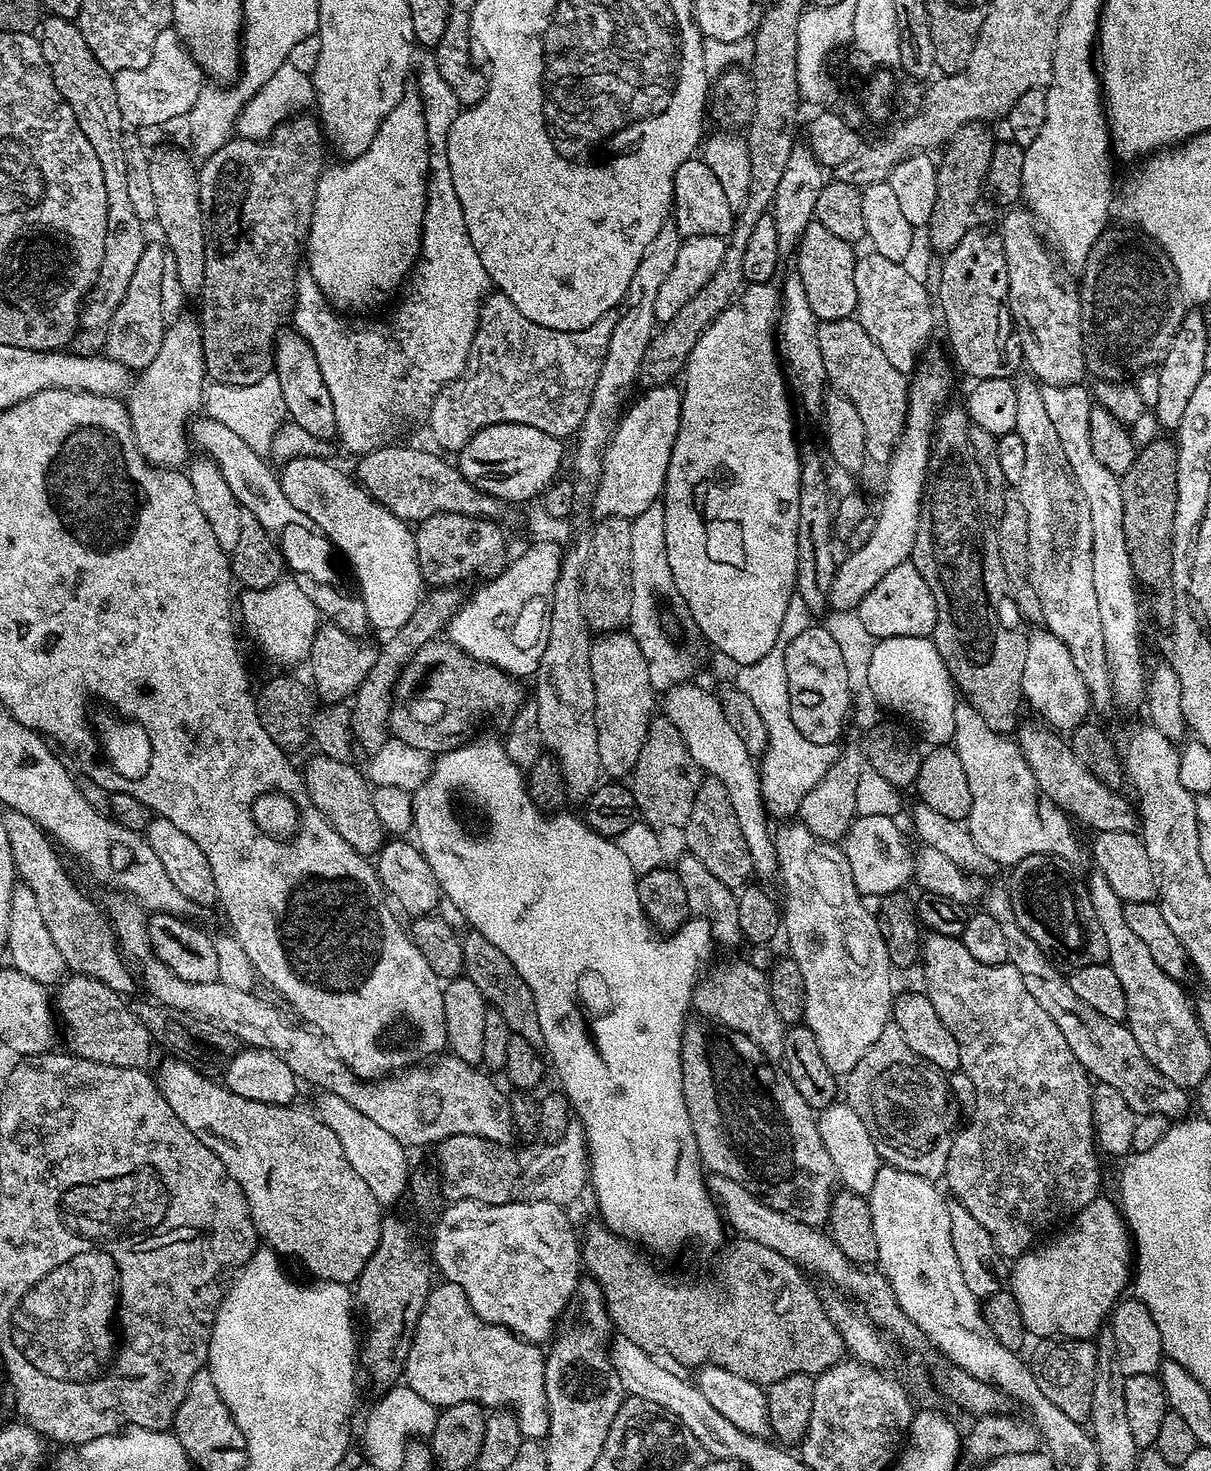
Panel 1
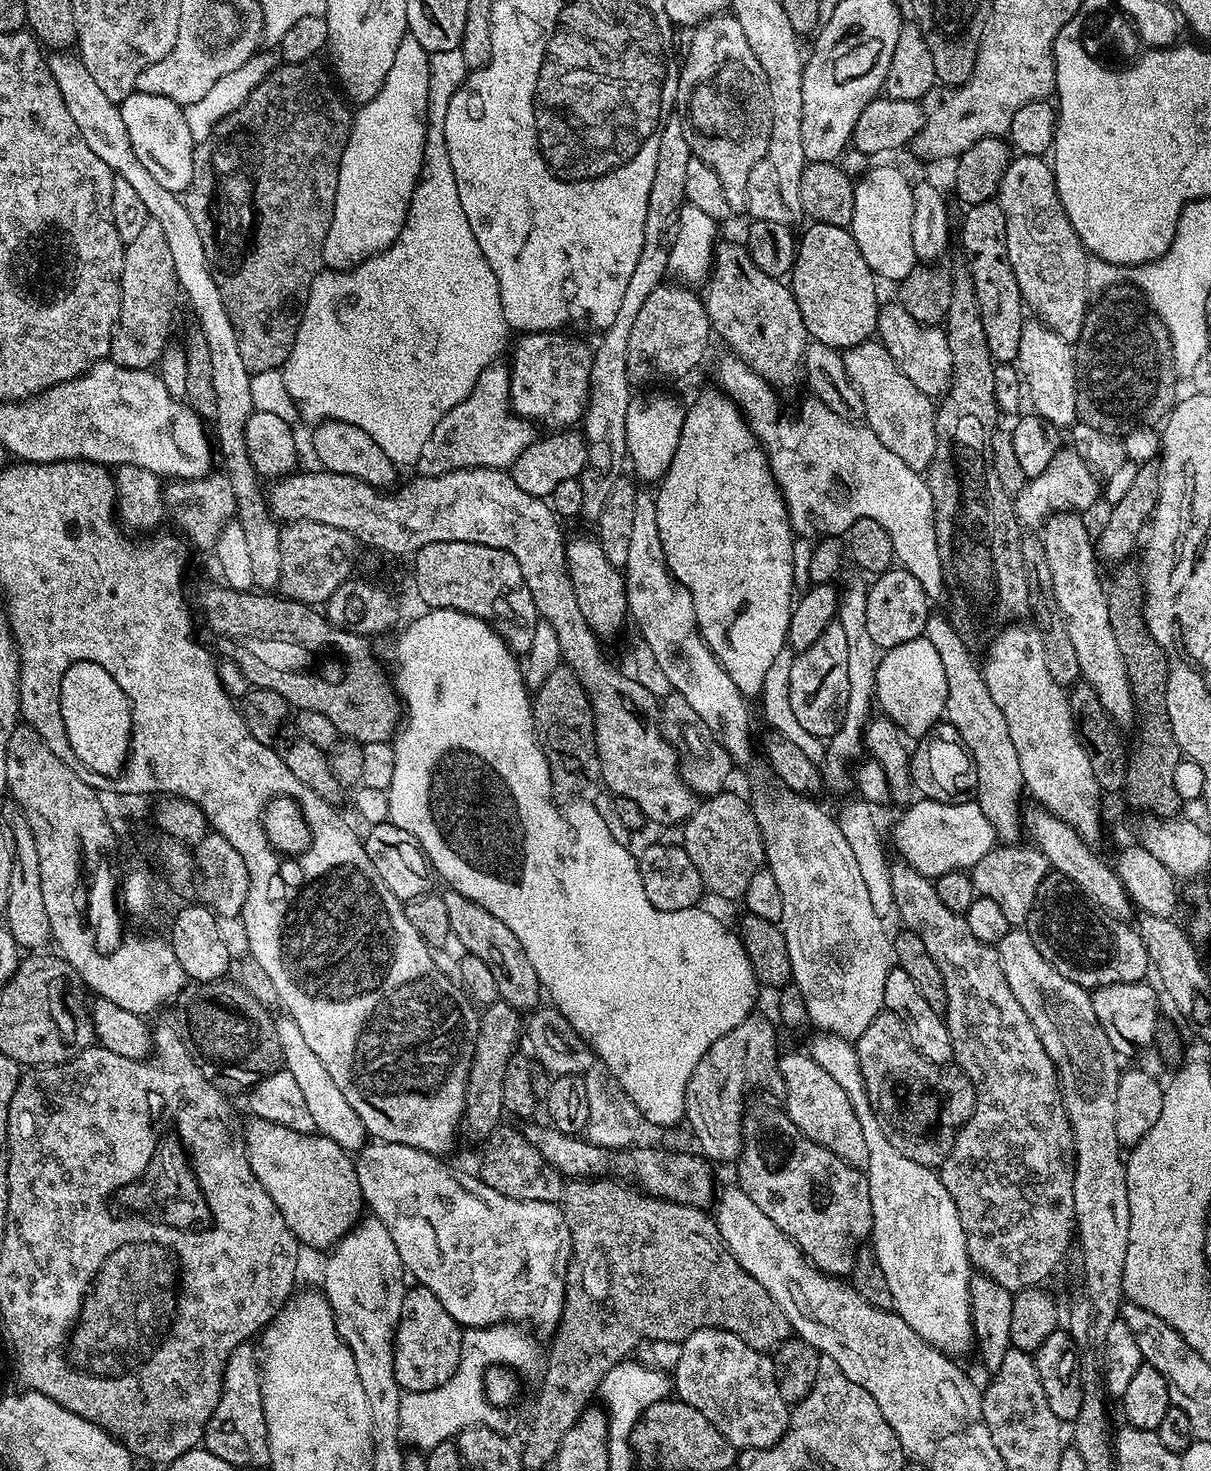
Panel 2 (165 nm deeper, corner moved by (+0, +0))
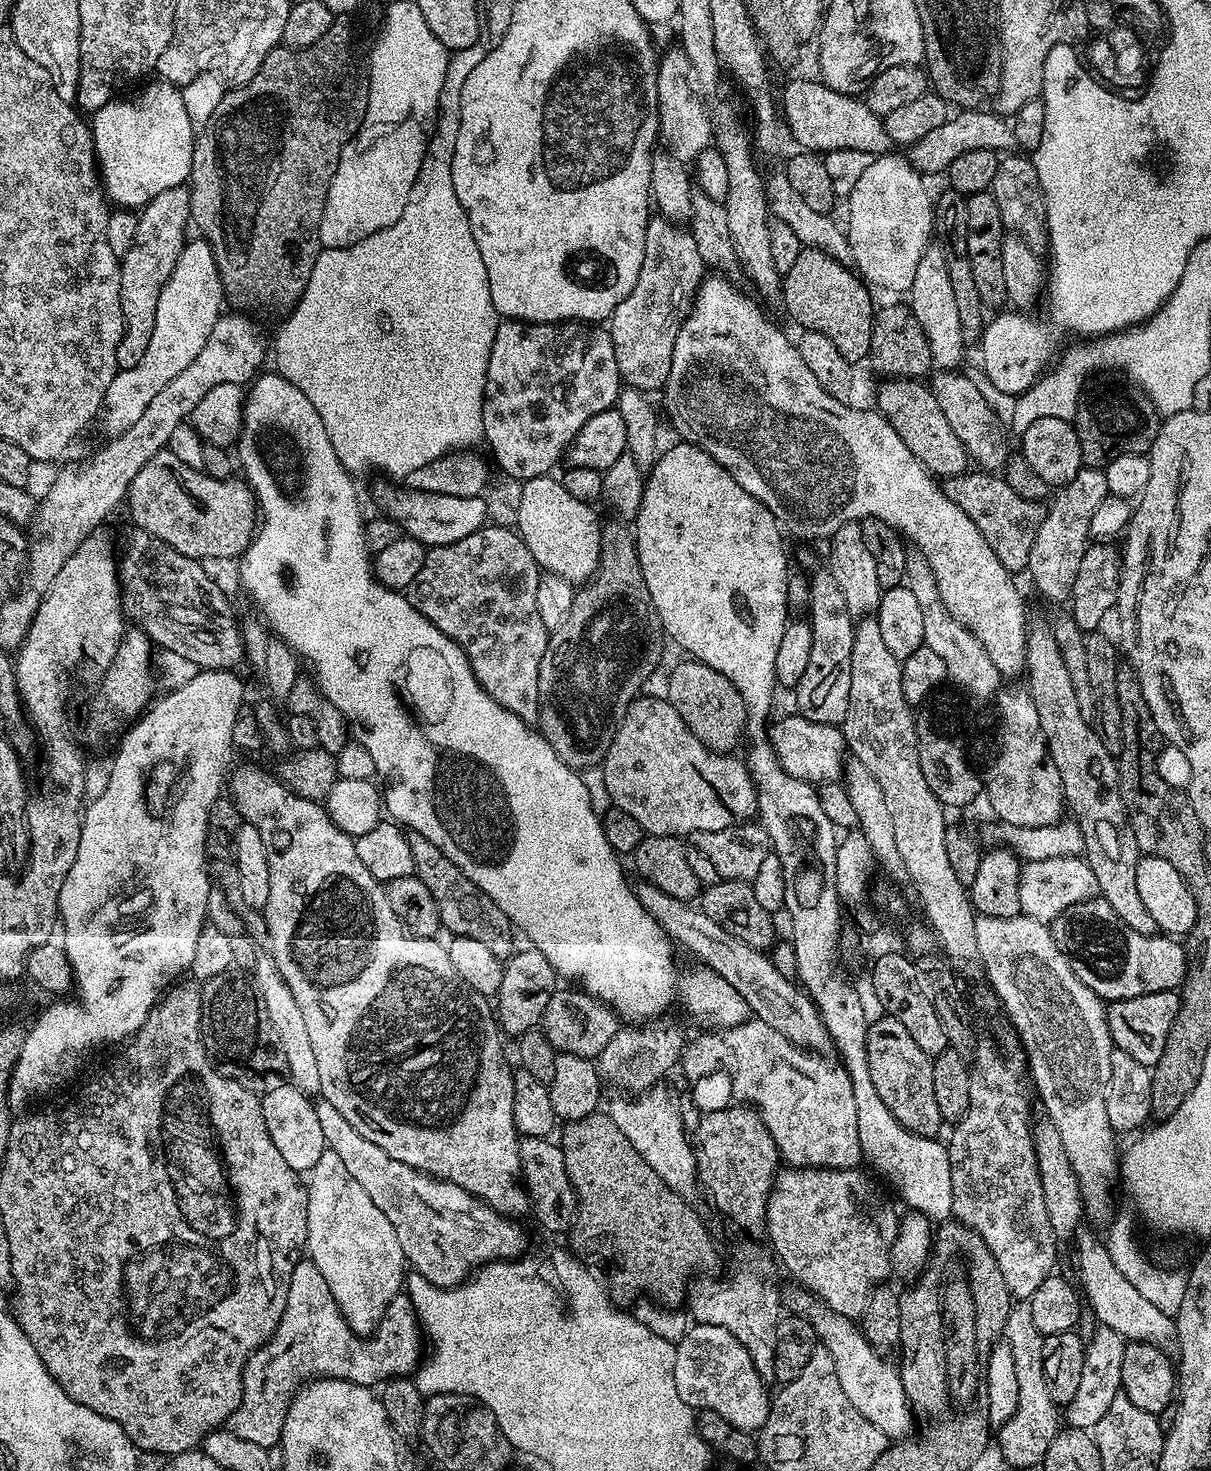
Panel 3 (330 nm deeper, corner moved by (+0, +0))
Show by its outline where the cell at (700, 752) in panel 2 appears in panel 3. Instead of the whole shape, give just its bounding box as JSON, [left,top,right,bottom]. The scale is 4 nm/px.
[668,658,746,753]

